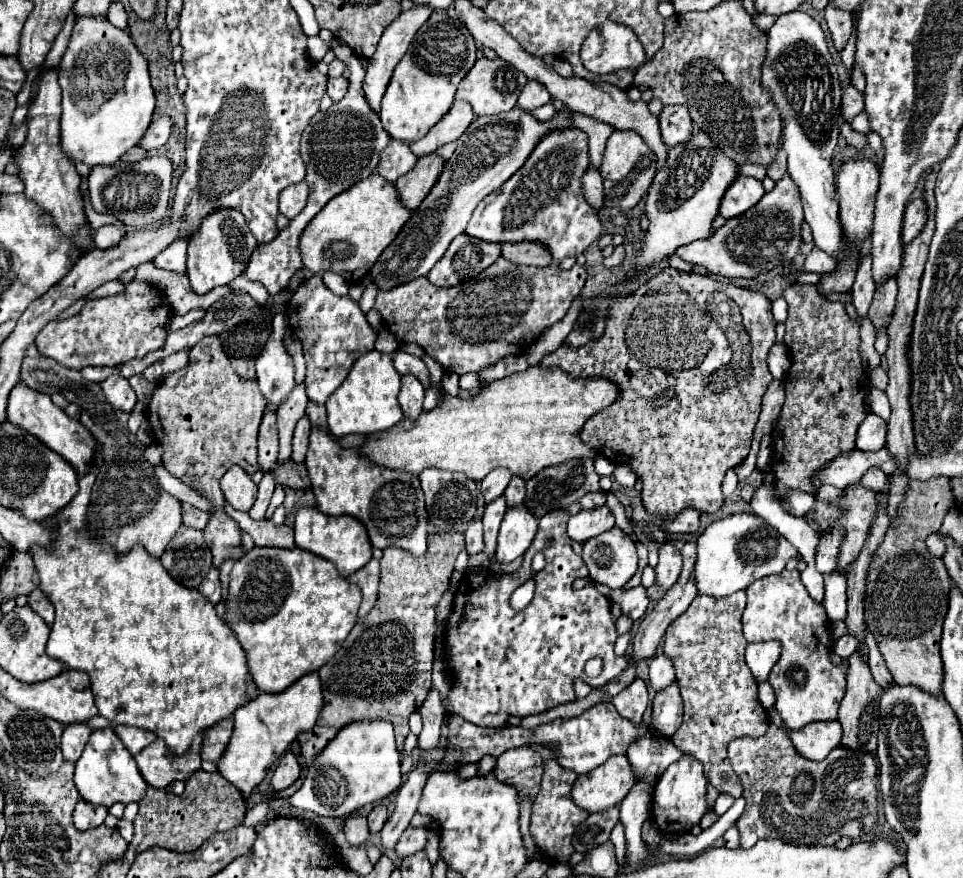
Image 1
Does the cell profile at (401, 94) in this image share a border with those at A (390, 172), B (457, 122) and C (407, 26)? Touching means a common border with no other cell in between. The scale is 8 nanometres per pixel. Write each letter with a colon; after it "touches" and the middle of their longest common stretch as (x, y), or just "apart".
A: touches (401, 140)
B: touches (434, 125)
C: touches (401, 59)

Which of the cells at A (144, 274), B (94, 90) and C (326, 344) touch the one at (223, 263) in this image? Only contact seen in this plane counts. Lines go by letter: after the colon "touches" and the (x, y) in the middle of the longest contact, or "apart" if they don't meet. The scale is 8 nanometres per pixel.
A: touches (204, 293)
B: apart
C: apart

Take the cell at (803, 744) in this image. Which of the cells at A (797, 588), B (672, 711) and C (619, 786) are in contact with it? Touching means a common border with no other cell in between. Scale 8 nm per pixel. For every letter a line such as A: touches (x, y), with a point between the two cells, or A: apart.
A: touches (810, 723)
B: apart
C: apart

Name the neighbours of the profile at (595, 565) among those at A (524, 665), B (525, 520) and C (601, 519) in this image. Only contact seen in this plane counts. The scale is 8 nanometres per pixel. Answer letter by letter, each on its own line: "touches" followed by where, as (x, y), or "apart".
A: touches (585, 564)
B: apart
C: touches (599, 534)

